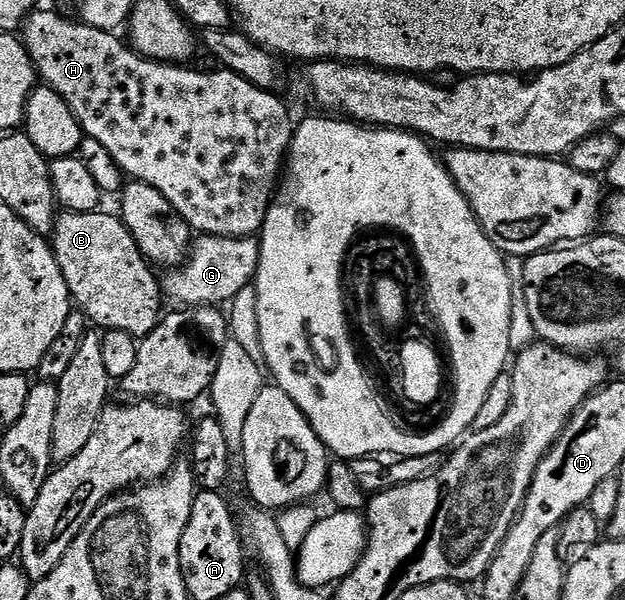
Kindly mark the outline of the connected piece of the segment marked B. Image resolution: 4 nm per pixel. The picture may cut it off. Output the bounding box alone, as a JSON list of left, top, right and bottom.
[51,212,163,336]

